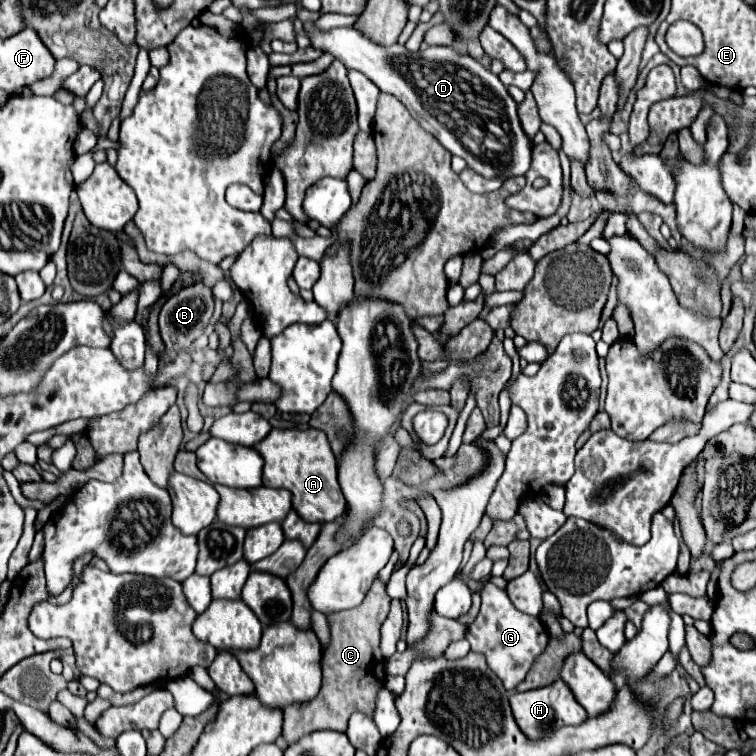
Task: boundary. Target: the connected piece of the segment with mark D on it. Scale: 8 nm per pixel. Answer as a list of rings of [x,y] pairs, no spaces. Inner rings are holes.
[[[312,20],[304,22],[304,30],[316,50],[332,54],[346,68],[364,72],[382,92],[396,96],[446,150],[464,158],[472,170],[488,178],[512,178],[528,172],[532,146],[520,128],[516,102],[500,78],[474,58],[456,56],[450,46],[428,46],[418,52],[408,52],[400,44],[380,46],[356,28],[320,30]],[[468,138],[476,142],[478,156],[470,152]]]

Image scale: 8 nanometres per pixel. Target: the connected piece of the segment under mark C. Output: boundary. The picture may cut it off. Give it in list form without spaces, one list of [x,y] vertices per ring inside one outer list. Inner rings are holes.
[[[378,578],[358,608],[328,616],[332,642],[322,656],[322,690],[316,700],[310,700],[308,704],[294,704],[292,708],[284,708],[282,736],[286,746],[296,744],[296,740],[316,730],[346,730],[348,718],[354,710],[362,710],[368,714],[374,712],[376,694],[386,678],[384,656],[380,652],[380,626],[386,620],[388,610],[390,596],[386,594],[386,586]]]

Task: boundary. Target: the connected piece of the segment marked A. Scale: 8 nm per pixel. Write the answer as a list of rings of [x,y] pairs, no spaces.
[[[274,428],[260,444],[254,446],[264,456],[264,474],[262,480],[270,488],[286,488],[292,492],[292,506],[298,516],[306,522],[334,522],[344,514],[346,500],[338,484],[336,456],[324,436],[324,432],[308,428],[296,430]]]

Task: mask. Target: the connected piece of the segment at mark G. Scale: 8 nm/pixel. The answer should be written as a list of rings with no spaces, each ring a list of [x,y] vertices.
[[[486,582],[482,588],[480,614],[468,626],[466,640],[470,642],[472,652],[484,654],[488,668],[504,682],[506,690],[514,690],[516,684],[524,680],[534,658],[544,650],[544,644],[548,644],[548,632],[540,618],[518,612],[518,608],[512,604],[512,600],[502,588],[494,586],[492,582]]]

